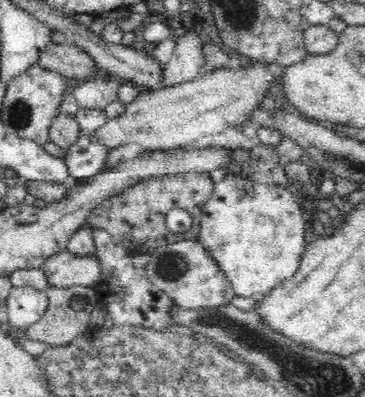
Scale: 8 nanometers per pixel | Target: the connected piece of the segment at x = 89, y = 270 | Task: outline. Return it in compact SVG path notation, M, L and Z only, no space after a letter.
M65 250L52 255L41 265L51 287L73 287L82 285L92 287L101 281L101 264L95 256L77 256Z

